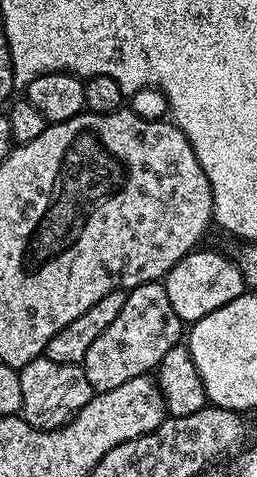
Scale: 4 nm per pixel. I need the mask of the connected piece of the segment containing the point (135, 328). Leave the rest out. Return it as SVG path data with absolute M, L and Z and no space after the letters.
M165 282L145 283L126 292L124 309L120 309L116 321L96 337L81 367L95 392L116 389L116 385L124 385L124 381L132 381L132 377L153 372L164 353L179 346L181 335L183 338L184 324L176 317L172 301L168 301Z

